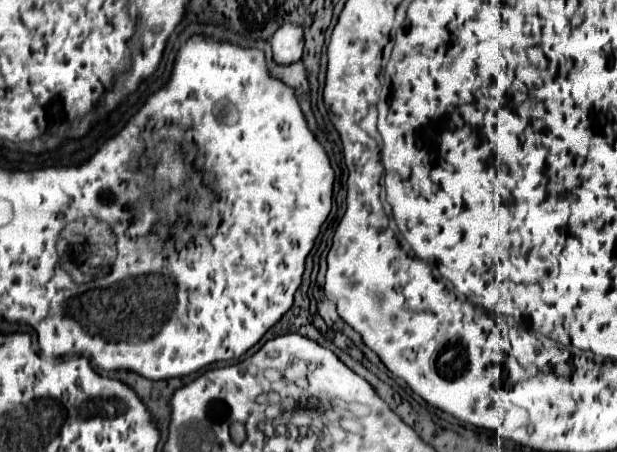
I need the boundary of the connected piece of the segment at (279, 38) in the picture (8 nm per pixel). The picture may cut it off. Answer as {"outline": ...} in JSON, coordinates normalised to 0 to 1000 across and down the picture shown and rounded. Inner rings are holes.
{"outline":[[[464,51],[457,55],[441,91],[441,131],[451,144],[473,144],[489,126],[489,108],[493,108],[493,73],[489,60],[476,55],[476,51]]]}

